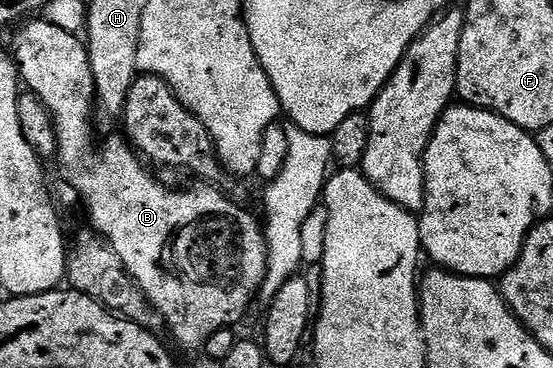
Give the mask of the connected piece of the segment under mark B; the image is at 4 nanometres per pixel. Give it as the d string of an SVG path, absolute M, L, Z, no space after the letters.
M35 18L35 23L27 22L22 32L18 35L18 55L16 54L16 62L18 65L18 74L21 82L26 83L29 90L36 97L40 97L44 101L48 110L54 118L54 128L58 134L58 154L57 162L62 162L62 167L66 170L66 179L74 186L76 194L82 198L82 203L86 206L86 211L90 214L90 219L94 222L93 230L110 246L116 253L116 257L120 257L120 261L125 265L126 271L133 277L134 282L148 297L151 305L162 314L162 322L168 328L170 327L170 335L183 347L186 351L201 352L205 348L208 337L212 337L212 333L216 333L225 327L233 328L234 323L238 323L246 315L246 310L250 307L250 302L254 298L259 298L262 283L266 280L266 266L269 263L269 251L266 248L266 232L263 224L250 211L245 211L238 203L233 203L224 192L218 188L218 185L211 185L206 181L195 182L195 187L190 187L187 191L173 191L170 187L165 187L156 176L155 172L136 154L133 146L125 138L110 139L103 145L102 151L94 148L94 115L96 119L96 96L94 94L94 74L92 73L92 65L90 64L90 52L87 44L81 38L77 39L73 30L67 29L61 22L45 23L44 20Z

